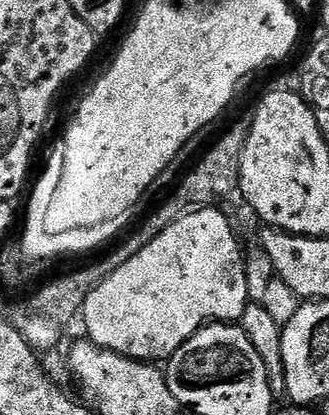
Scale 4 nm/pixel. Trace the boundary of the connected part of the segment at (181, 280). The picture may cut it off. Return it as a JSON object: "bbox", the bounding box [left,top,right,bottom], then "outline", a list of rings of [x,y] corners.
{"bbox":[83,208,251,363],"outline":[[[220,208],[200,209],[167,227],[143,251],[123,267],[103,279],[87,295],[83,318],[88,340],[107,351],[115,351],[136,361],[161,363],[173,356],[191,335],[210,323],[240,322],[243,311],[251,304],[247,293],[247,275],[243,246],[233,234],[233,225],[220,213]]]}

